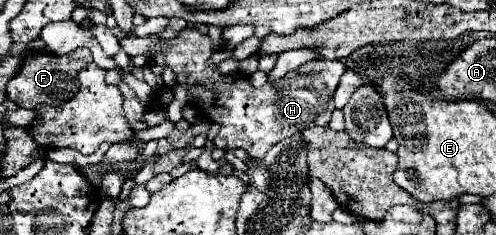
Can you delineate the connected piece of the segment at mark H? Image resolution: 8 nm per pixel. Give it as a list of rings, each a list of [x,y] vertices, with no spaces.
[[[184,29],[176,39],[168,41],[172,47],[166,51],[166,65],[176,73],[176,83],[162,85],[150,105],[142,113],[142,121],[148,127],[160,125],[168,119],[168,105],[174,101],[174,91],[178,85],[188,85],[188,103],[198,107],[204,117],[210,117],[212,123],[218,123],[222,129],[214,139],[214,145],[220,149],[244,149],[254,159],[264,159],[266,151],[274,147],[278,141],[302,133],[308,127],[324,127],[330,123],[330,115],[334,111],[334,91],[340,83],[340,77],[346,71],[342,61],[316,59],[312,63],[304,63],[296,71],[290,71],[282,83],[266,83],[262,87],[254,87],[248,75],[222,75],[216,65],[210,63],[214,49],[214,41],[198,31]]]

